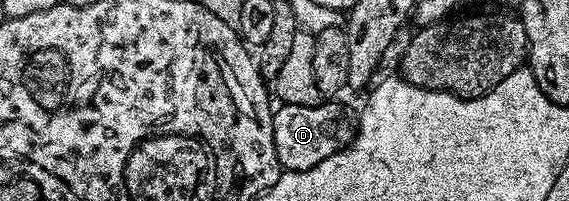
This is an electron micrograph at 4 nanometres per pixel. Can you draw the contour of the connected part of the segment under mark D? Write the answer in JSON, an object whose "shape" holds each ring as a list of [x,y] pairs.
{"shape":[[[323,100],[317,106],[282,104],[272,113],[273,148],[284,171],[308,170],[350,146],[357,133],[356,119],[351,119],[346,108],[335,102],[338,101]]]}

